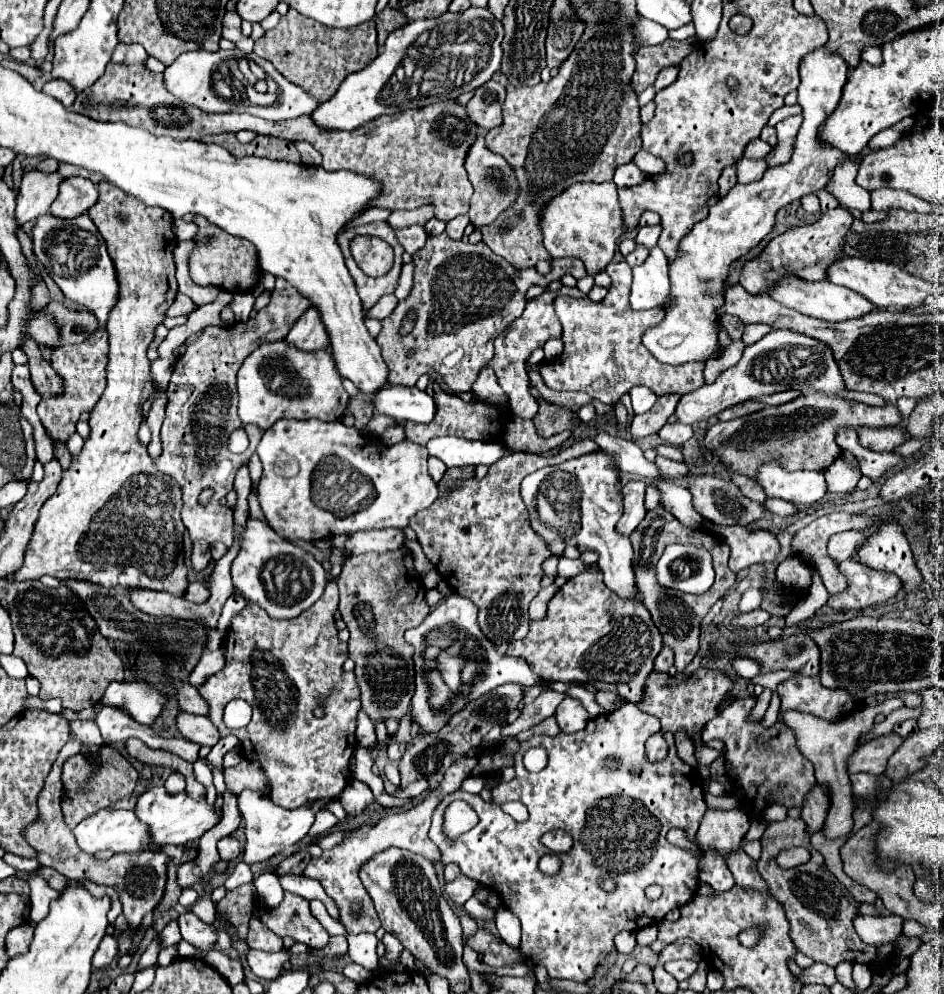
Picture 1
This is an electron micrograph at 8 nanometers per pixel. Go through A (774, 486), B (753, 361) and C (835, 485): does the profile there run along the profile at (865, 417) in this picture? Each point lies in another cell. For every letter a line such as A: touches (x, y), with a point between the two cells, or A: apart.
A: touches (793, 470)
B: touches (824, 392)
C: touches (832, 463)

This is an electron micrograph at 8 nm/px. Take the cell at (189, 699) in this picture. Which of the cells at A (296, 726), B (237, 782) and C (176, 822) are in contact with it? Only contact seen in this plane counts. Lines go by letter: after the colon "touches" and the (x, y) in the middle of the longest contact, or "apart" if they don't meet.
A: touches (205, 700)
B: apart
C: apart

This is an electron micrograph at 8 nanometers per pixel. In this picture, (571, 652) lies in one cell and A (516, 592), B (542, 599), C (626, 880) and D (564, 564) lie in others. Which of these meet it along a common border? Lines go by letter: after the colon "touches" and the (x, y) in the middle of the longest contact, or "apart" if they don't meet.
A: touches (525, 636)
B: touches (547, 608)
C: touches (631, 702)
D: touches (579, 573)

